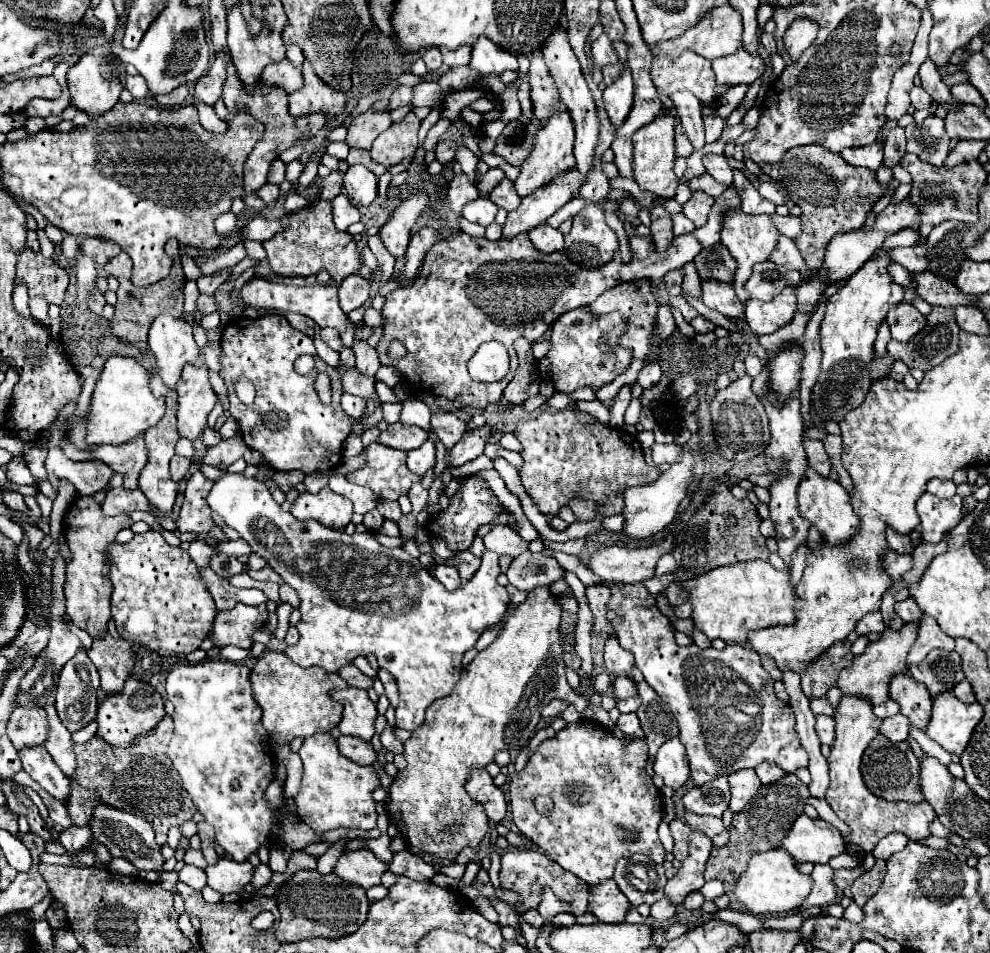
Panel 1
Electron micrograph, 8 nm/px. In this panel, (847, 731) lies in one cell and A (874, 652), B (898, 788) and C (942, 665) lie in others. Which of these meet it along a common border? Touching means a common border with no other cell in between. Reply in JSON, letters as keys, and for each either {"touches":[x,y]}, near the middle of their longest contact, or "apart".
{"A":{"touches":[860,695]},"B":{"touches":[870,790]},"C":"apart"}

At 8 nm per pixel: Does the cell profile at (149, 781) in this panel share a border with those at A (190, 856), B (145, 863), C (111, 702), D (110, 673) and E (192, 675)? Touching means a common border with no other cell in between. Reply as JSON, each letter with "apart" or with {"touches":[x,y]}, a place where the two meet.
{"A":"apart","B":{"touches":[130,813]},"C":{"touches":[134,740]},"D":"apart","E":{"touches":[176,768]}}

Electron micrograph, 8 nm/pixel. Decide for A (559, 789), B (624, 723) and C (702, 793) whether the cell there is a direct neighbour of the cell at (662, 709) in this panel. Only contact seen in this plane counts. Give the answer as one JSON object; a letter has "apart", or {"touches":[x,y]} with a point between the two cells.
{"A":{"touches":[648,757]},"B":{"touches":[640,724]},"C":"apart"}

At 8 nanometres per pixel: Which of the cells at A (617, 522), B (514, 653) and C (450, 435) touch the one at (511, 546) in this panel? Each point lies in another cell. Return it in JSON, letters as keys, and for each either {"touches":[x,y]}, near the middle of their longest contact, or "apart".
{"A":"apart","B":"apart","C":"apart"}

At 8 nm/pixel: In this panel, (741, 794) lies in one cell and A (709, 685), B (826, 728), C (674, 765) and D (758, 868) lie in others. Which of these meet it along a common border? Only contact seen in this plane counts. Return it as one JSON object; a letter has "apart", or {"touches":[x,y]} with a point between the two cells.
{"A":{"touches":[741,769]},"B":"apart","C":"apart","D":"apart"}

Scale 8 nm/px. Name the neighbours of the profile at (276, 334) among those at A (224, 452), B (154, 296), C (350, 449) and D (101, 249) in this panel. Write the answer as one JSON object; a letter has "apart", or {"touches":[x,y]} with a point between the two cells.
{"A":{"touches":[243,440]},"B":"apart","C":{"touches":[342,445]},"D":"apart"}

